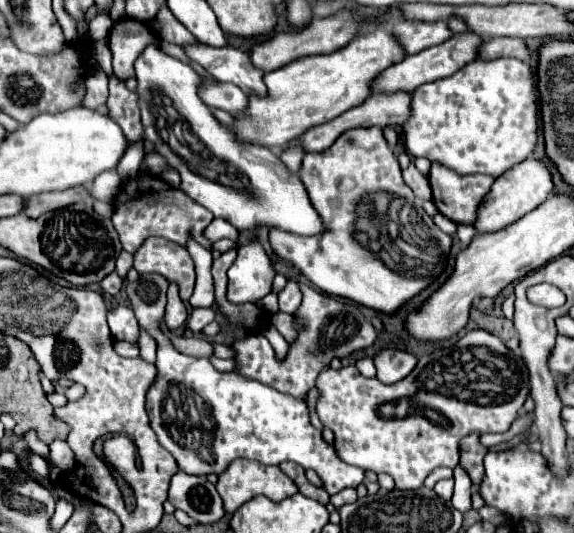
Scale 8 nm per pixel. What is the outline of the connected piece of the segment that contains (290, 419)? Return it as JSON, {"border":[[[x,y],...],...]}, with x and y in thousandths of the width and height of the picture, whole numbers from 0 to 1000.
{"border":[[[251,512],[240,527],[220,535],[220,553],[240,610],[272,640],[275,704],[254,737],[254,771],[261,797],[310,876],[331,891],[387,887],[408,861],[439,861],[460,872],[509,865],[530,880],[547,880],[575,929],[603,914],[624,914],[634,884],[599,869],[582,831],[564,827],[561,809],[544,801],[530,752],[491,741],[449,715],[425,711],[415,700],[383,700],[362,674],[317,666],[282,621],[279,602],[289,576],[293,527],[279,512]]]}

